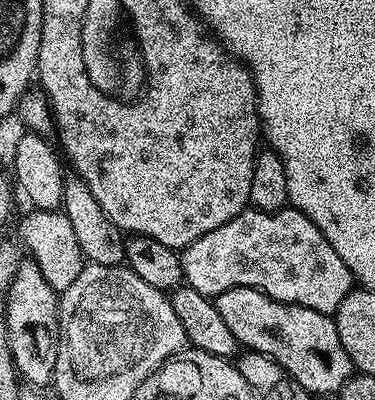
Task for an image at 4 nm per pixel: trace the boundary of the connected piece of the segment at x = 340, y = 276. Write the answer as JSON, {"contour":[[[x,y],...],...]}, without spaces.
{"contour":[[[245,208],[237,218],[222,224],[222,228],[214,228],[214,232],[206,232],[206,236],[183,247],[180,263],[186,285],[211,299],[230,288],[249,286],[279,302],[305,306],[319,314],[332,316],[335,315],[338,304],[342,304],[345,296],[354,289],[350,268],[346,268],[342,256],[334,252],[334,244],[322,236],[310,216],[295,208],[276,211]]]}

